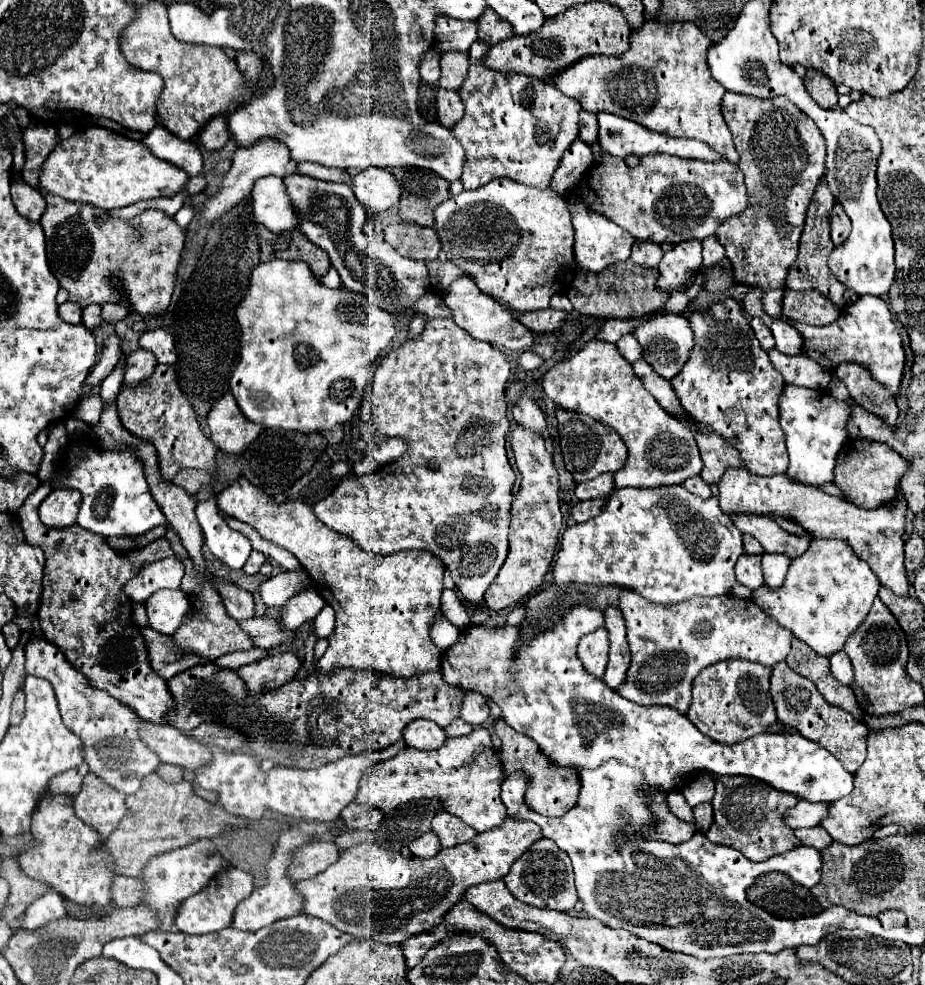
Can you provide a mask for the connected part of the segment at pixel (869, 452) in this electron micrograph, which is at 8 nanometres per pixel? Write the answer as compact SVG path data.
M850 439L844 449L838 453L834 483L842 489L842 499L860 505L864 509L878 509L890 503L896 495L896 485L908 471L908 459L900 457L894 449L884 443L868 441L868 439Z

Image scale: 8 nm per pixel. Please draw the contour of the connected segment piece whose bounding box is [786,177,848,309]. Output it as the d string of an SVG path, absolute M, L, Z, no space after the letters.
M824 177L820 179L820 185L816 187L816 193L810 201L810 207L806 211L806 225L800 237L800 253L796 263L792 265L792 269L788 271L788 281L786 281L786 289L794 289L794 291L806 291L806 289L816 289L820 293L824 293L824 297L828 297L838 309L848 307L848 301L844 301L844 285L840 285L840 281L830 273L826 261L828 255L834 249L834 243L830 239L830 211L834 207L836 199L832 195L832 191L828 189L828 183L824 181Z

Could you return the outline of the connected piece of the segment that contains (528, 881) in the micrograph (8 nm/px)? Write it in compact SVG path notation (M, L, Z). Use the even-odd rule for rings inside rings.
M548 839L536 841L508 871L504 877L506 887L510 893L528 905L534 907L548 907L556 911L570 911L574 909L578 897L576 897L576 887L574 887L574 873L572 873L572 863L568 861L568 855Z

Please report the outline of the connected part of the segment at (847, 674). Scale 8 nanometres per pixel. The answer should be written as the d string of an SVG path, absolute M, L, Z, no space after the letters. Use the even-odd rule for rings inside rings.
M838 651L830 657L830 663L834 679L838 679L842 685L852 685L852 665L848 661L848 655L844 651Z

